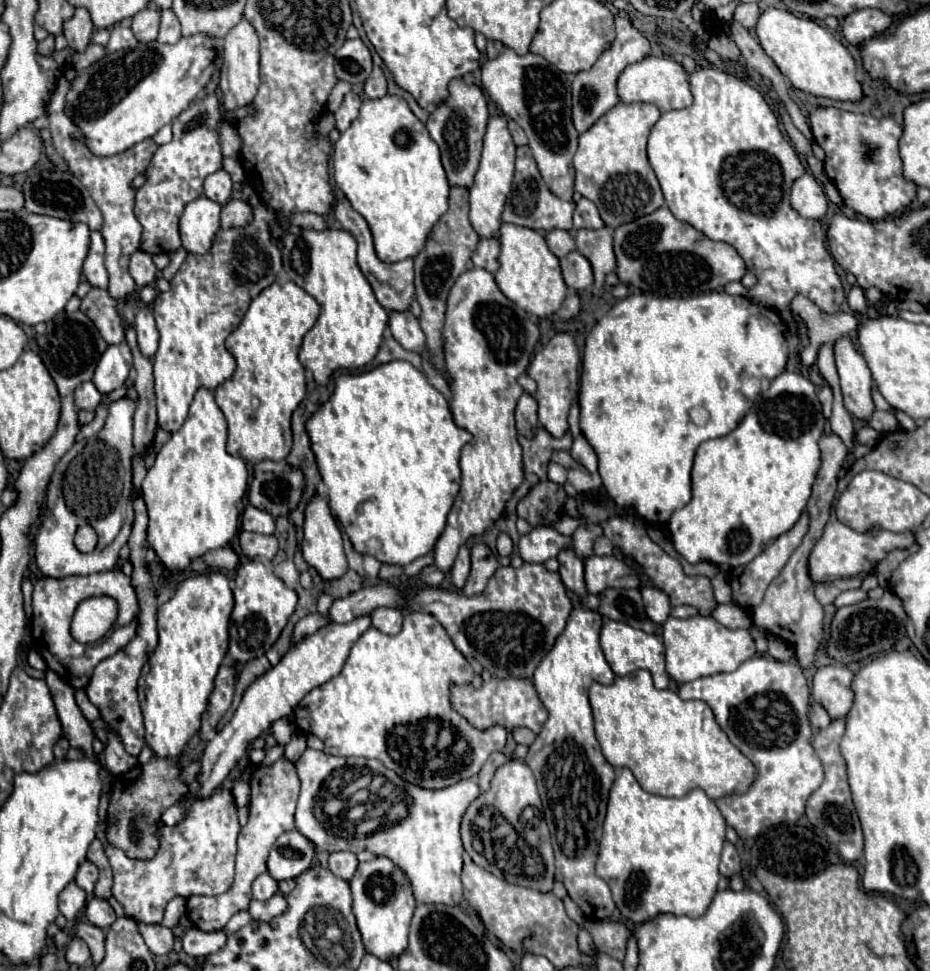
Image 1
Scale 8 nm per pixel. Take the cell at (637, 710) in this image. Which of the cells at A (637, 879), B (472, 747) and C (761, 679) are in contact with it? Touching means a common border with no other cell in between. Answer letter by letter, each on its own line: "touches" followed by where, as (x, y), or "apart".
A: touches (664, 795)
B: apart
C: touches (728, 739)

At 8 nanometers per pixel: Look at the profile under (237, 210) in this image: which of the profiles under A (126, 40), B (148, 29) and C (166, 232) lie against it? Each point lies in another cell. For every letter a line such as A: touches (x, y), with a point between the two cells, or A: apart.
A: apart
B: apart
C: apart

